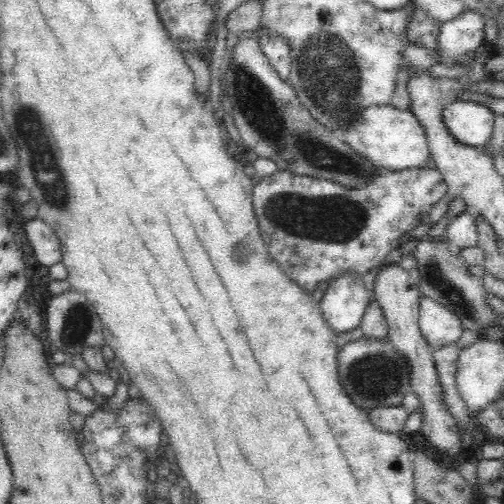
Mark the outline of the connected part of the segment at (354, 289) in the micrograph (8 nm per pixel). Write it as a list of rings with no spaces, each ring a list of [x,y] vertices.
[[[351,273],[333,279],[319,302],[322,316],[337,334],[360,326],[364,310],[372,300],[362,277]]]

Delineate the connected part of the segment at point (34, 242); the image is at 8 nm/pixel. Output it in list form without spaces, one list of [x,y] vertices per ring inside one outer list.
[[[40,218],[28,219],[24,224],[24,232],[34,249],[34,255],[40,267],[50,268],[62,259],[62,250],[59,239]]]

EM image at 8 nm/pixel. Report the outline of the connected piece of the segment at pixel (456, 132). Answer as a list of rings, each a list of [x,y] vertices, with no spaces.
[[[457,100],[443,108],[448,132],[466,146],[484,147],[492,136],[495,114],[484,104]]]

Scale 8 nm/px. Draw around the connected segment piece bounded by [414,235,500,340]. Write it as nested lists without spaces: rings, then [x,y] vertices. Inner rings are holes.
[[[430,236],[415,238],[417,242],[414,248],[422,295],[428,296],[434,301],[451,310],[462,323],[464,330],[470,330],[478,334],[479,338],[492,340],[489,336],[481,336],[479,332],[498,323],[497,313],[484,302],[485,287],[483,280],[470,274],[465,267],[466,263],[455,255],[454,248],[449,242],[433,243]]]

